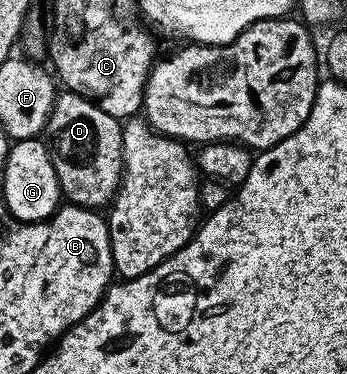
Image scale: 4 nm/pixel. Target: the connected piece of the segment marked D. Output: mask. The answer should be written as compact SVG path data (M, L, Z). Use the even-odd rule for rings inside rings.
M60 92L47 119L45 144L53 171L57 171L60 194L70 204L98 210L110 202L123 177L123 126L120 118L101 111L101 107L81 95Z

